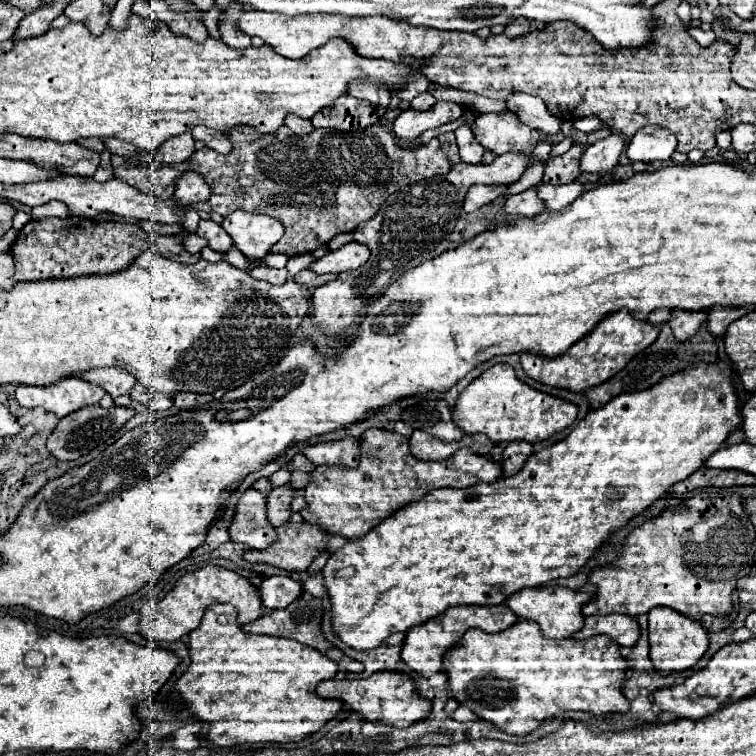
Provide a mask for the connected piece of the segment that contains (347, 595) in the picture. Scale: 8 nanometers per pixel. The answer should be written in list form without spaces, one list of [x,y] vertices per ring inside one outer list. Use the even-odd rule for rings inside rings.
[[[722,361],[714,363],[712,367],[692,367],[692,371],[688,371],[688,375],[676,375],[676,379],[666,379],[664,383],[658,383],[656,387],[618,395],[612,401],[608,401],[604,407],[590,411],[570,431],[570,435],[566,439],[556,441],[556,443],[544,447],[538,453],[532,453],[528,457],[528,461],[524,463],[524,467],[512,477],[500,477],[494,483],[478,483],[478,485],[466,487],[466,489],[444,487],[444,489],[430,491],[420,501],[408,503],[408,505],[400,507],[400,511],[394,511],[390,517],[386,517],[380,525],[370,529],[360,539],[346,541],[344,547],[340,547],[336,553],[330,555],[328,563],[322,569],[322,577],[324,577],[326,593],[332,601],[334,635],[340,641],[344,641],[348,647],[354,647],[356,651],[370,651],[376,645],[380,645],[388,635],[398,633],[398,631],[408,631],[416,623],[428,621],[428,619],[444,613],[448,607],[454,607],[454,605],[500,605],[514,591],[520,591],[520,589],[526,589],[526,587],[540,587],[540,585],[544,585],[552,579],[574,575],[592,557],[592,553],[600,547],[600,543],[614,529],[622,527],[630,517],[638,515],[648,505],[652,505],[656,499],[666,495],[670,485],[690,477],[696,469],[700,469],[704,465],[704,459],[708,459],[708,455],[712,455],[714,451],[718,451],[722,447],[724,439],[728,437],[728,433],[738,423],[740,423],[738,397],[736,397],[734,385],[732,385],[730,367],[728,367],[728,373],[726,373],[726,365]]]

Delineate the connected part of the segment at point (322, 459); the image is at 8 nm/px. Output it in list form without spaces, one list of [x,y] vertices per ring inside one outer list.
[[[344,437],[340,441],[320,441],[304,447],[304,455],[314,465],[336,465],[344,463],[346,467],[356,467],[358,441],[354,437]]]

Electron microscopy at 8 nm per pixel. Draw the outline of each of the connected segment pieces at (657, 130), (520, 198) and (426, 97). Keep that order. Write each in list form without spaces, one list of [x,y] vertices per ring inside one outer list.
[[[644,127],[628,143],[630,161],[664,161],[676,151],[676,137],[662,127]]]
[[[530,187],[518,195],[510,195],[506,201],[506,213],[516,213],[522,217],[536,217],[546,209],[546,203],[538,197],[538,189]]]
[[[426,91],[426,93],[420,93],[418,97],[414,97],[414,99],[410,101],[410,107],[412,107],[412,109],[418,109],[418,111],[420,111],[420,109],[424,111],[424,109],[428,109],[428,107],[434,105],[434,103],[436,103],[436,99]]]

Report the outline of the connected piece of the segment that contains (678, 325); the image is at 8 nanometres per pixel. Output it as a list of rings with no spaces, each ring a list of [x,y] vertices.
[[[674,309],[672,311],[672,331],[678,339],[690,339],[698,327],[706,321],[708,311],[682,311],[682,309]]]

